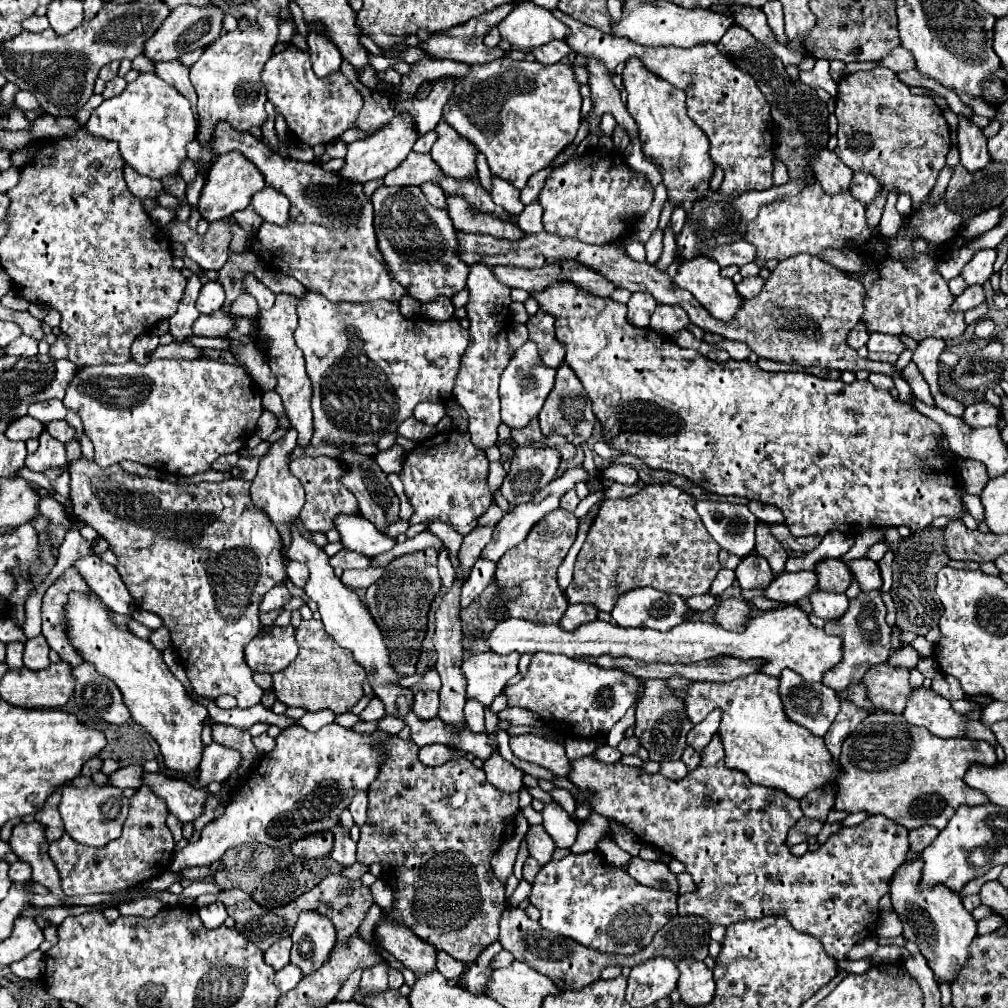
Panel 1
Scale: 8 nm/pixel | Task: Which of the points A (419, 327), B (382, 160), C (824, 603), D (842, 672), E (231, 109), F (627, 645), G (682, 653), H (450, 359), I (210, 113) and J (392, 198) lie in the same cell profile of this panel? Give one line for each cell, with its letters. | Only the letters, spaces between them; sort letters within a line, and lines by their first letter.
A H
B
C
D
E I
F G
J

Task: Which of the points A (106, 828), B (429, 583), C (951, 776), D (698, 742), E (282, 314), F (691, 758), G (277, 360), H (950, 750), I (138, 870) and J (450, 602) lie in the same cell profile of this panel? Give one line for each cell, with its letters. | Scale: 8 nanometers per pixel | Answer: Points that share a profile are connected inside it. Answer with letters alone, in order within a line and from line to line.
A
B
C H
D
E G
F
I
J

